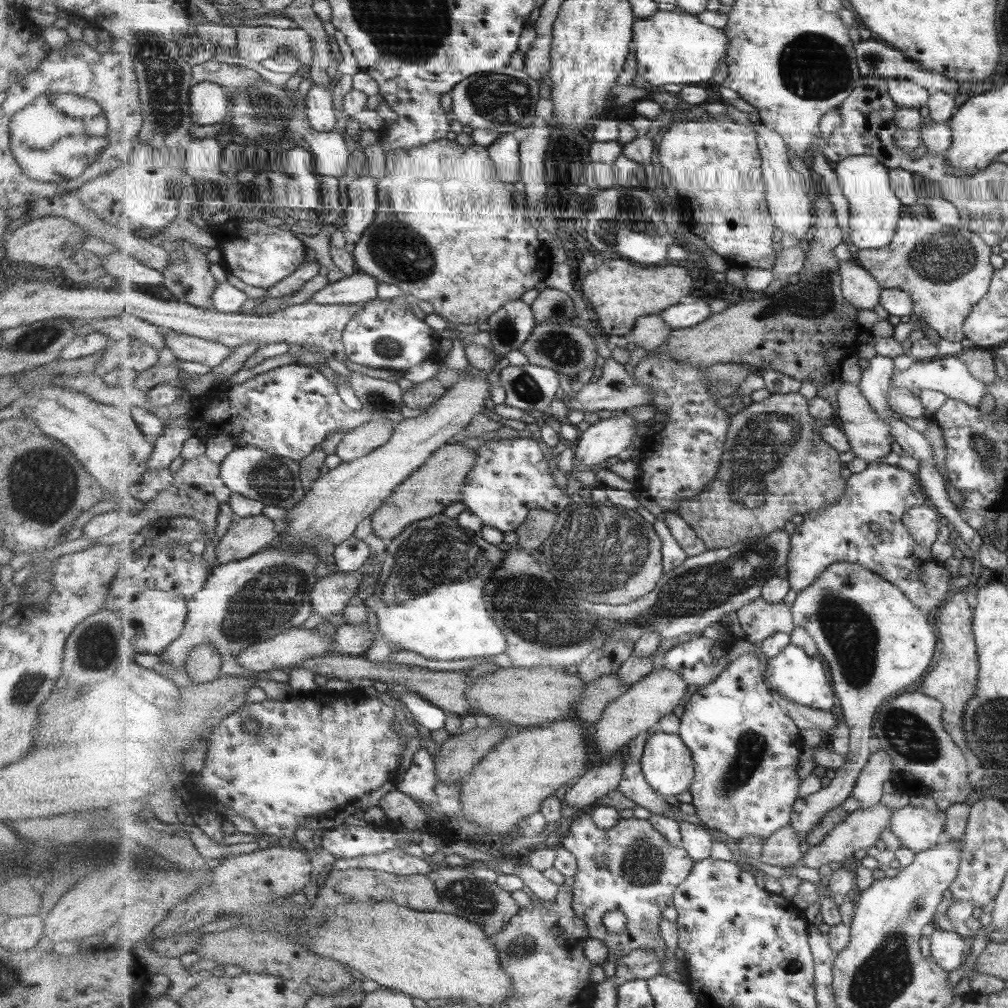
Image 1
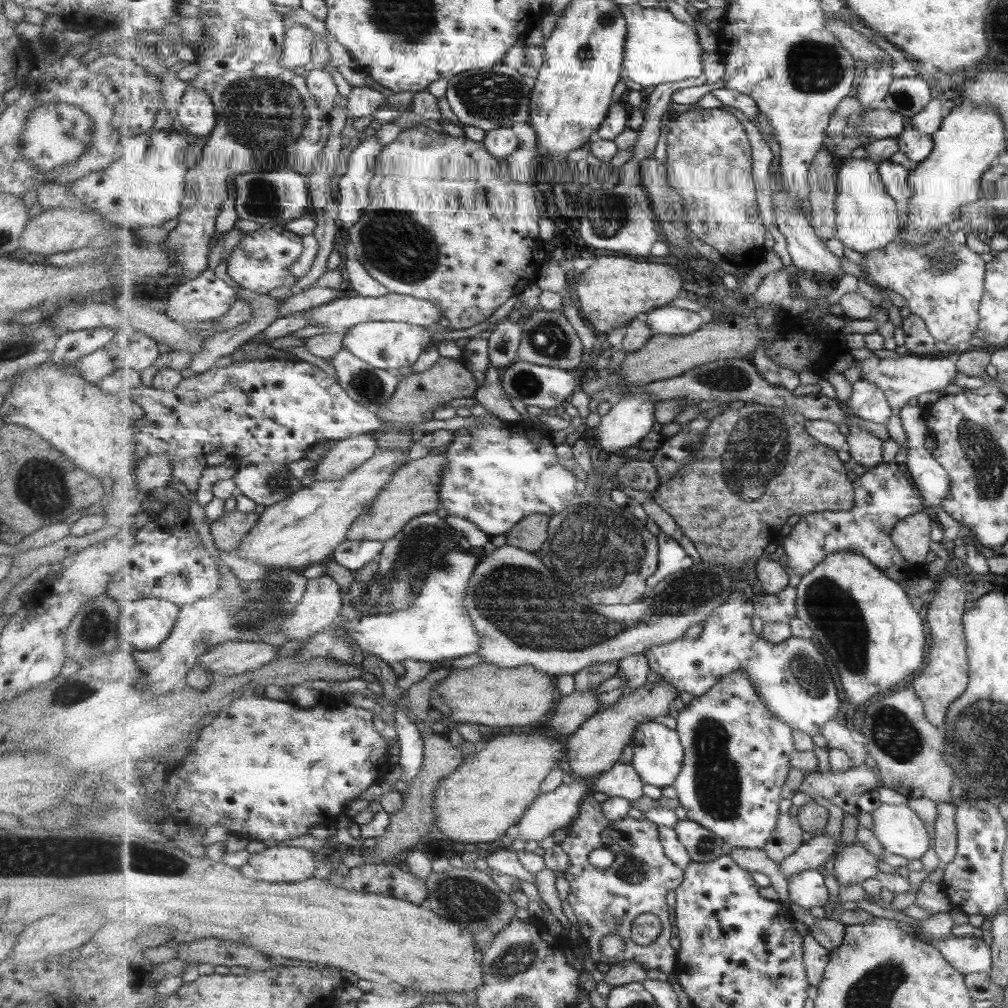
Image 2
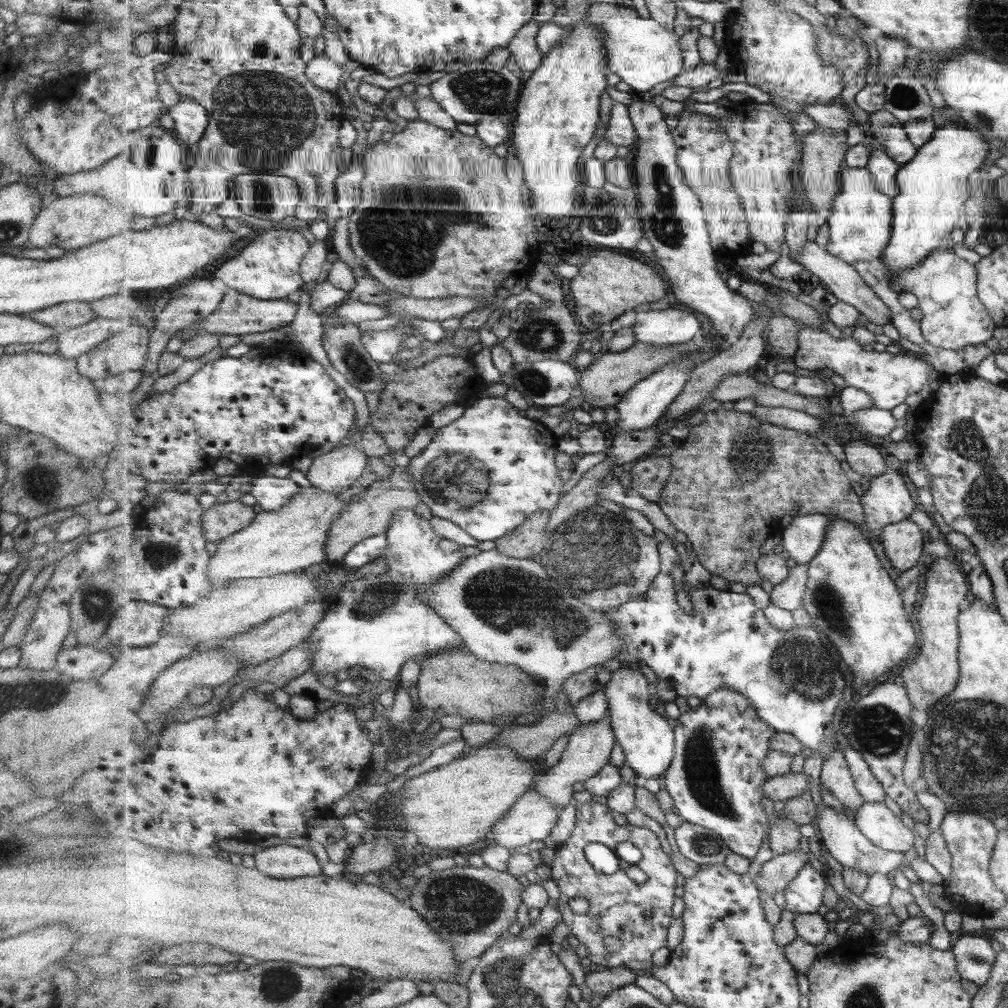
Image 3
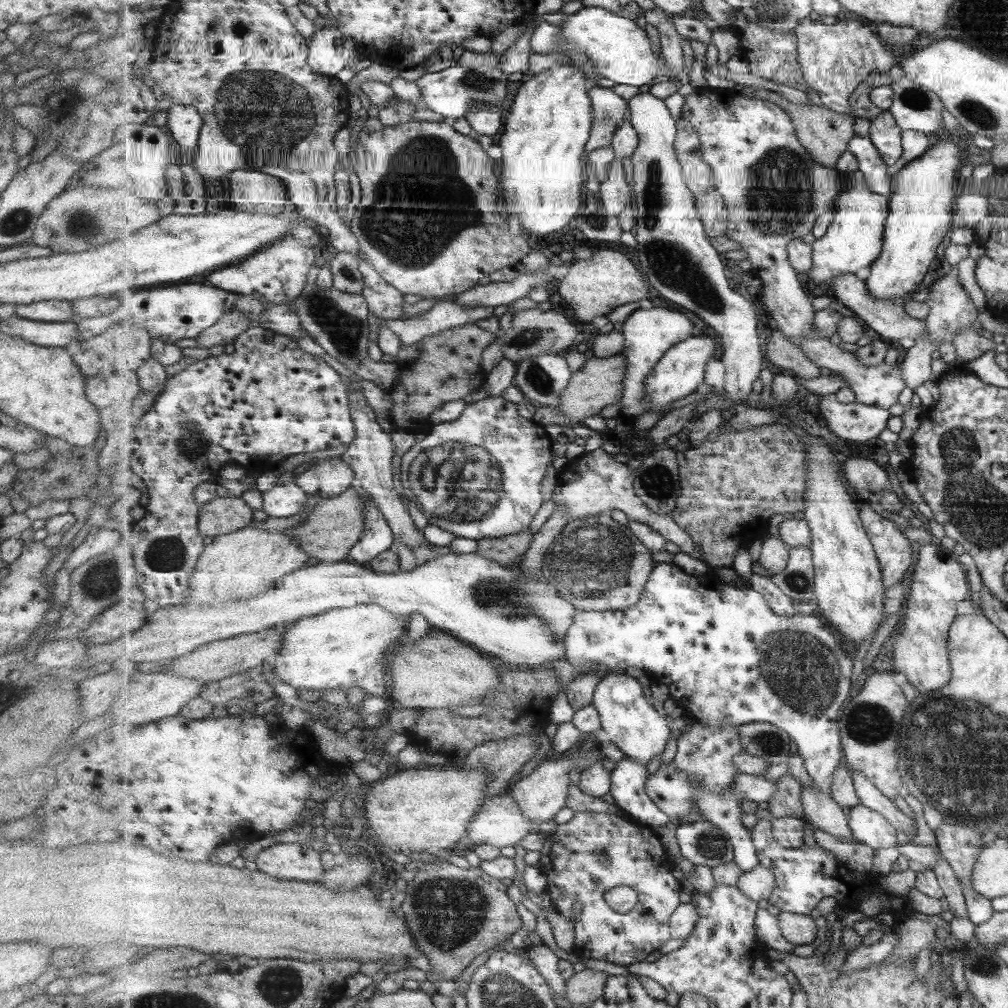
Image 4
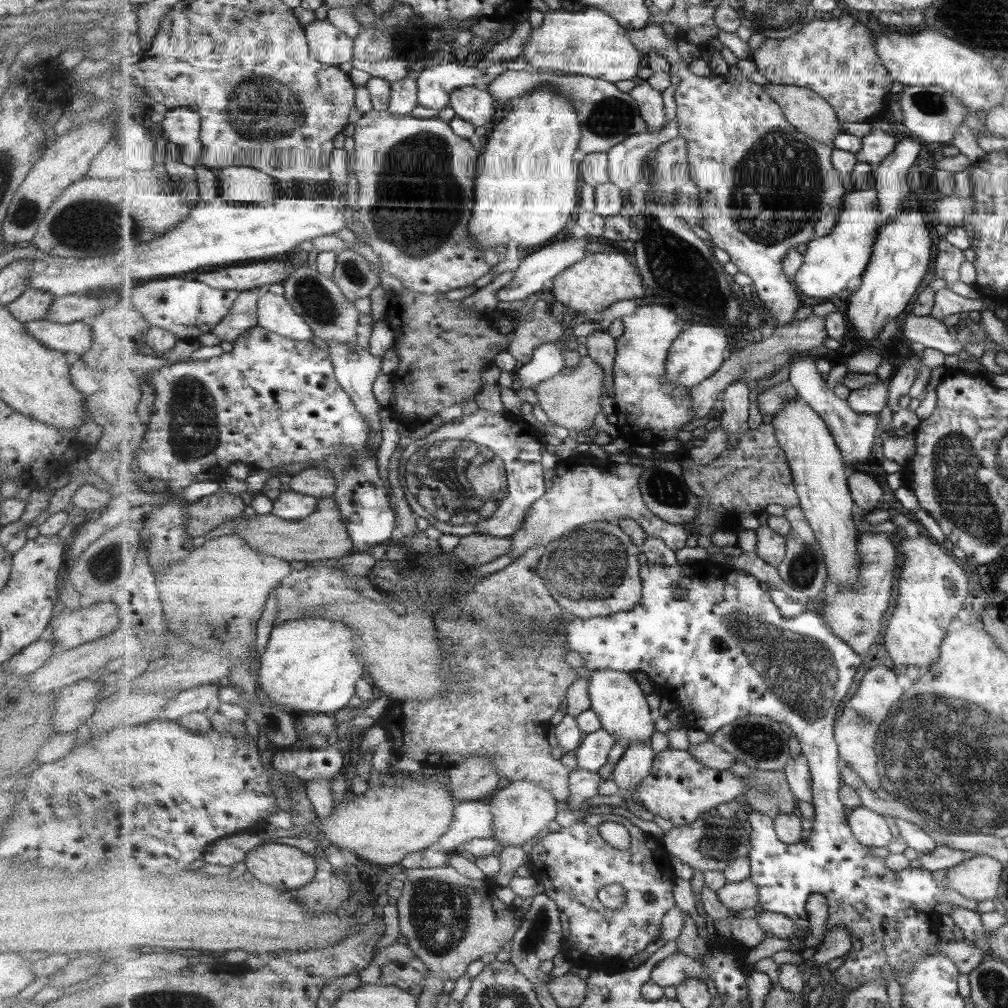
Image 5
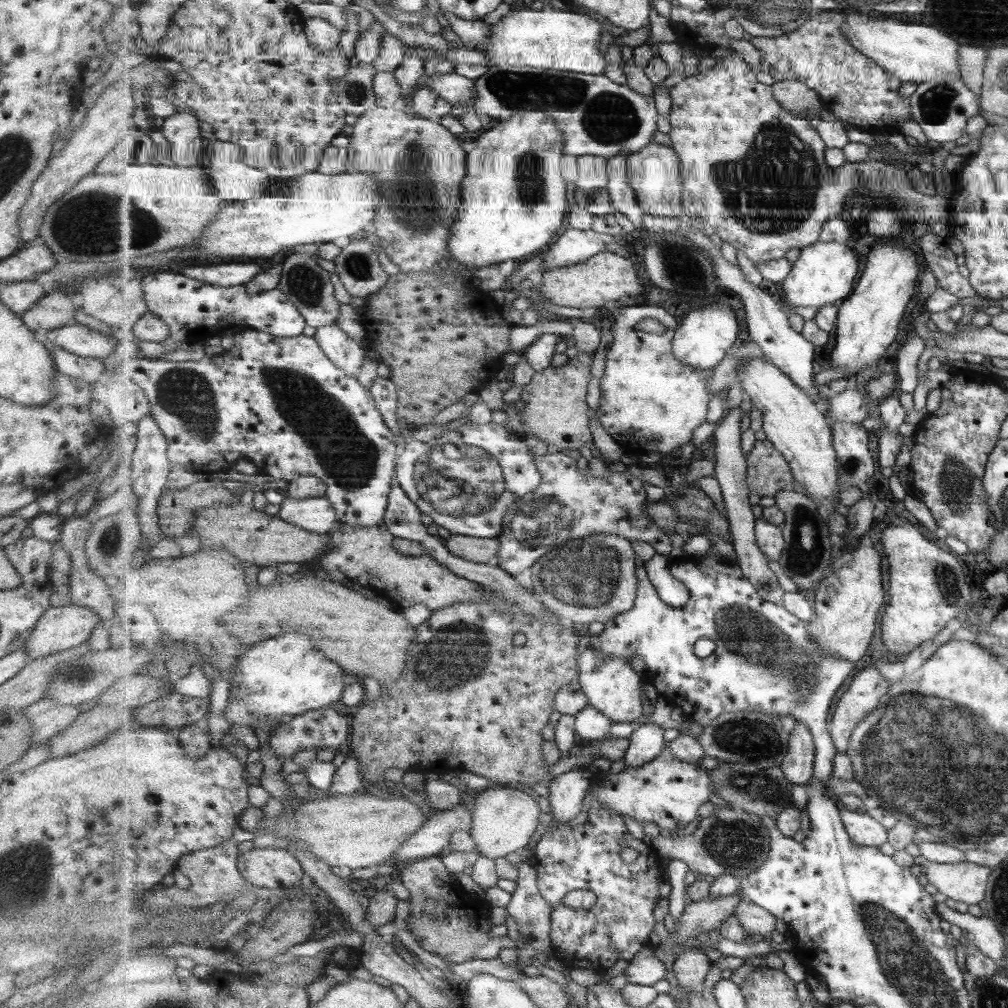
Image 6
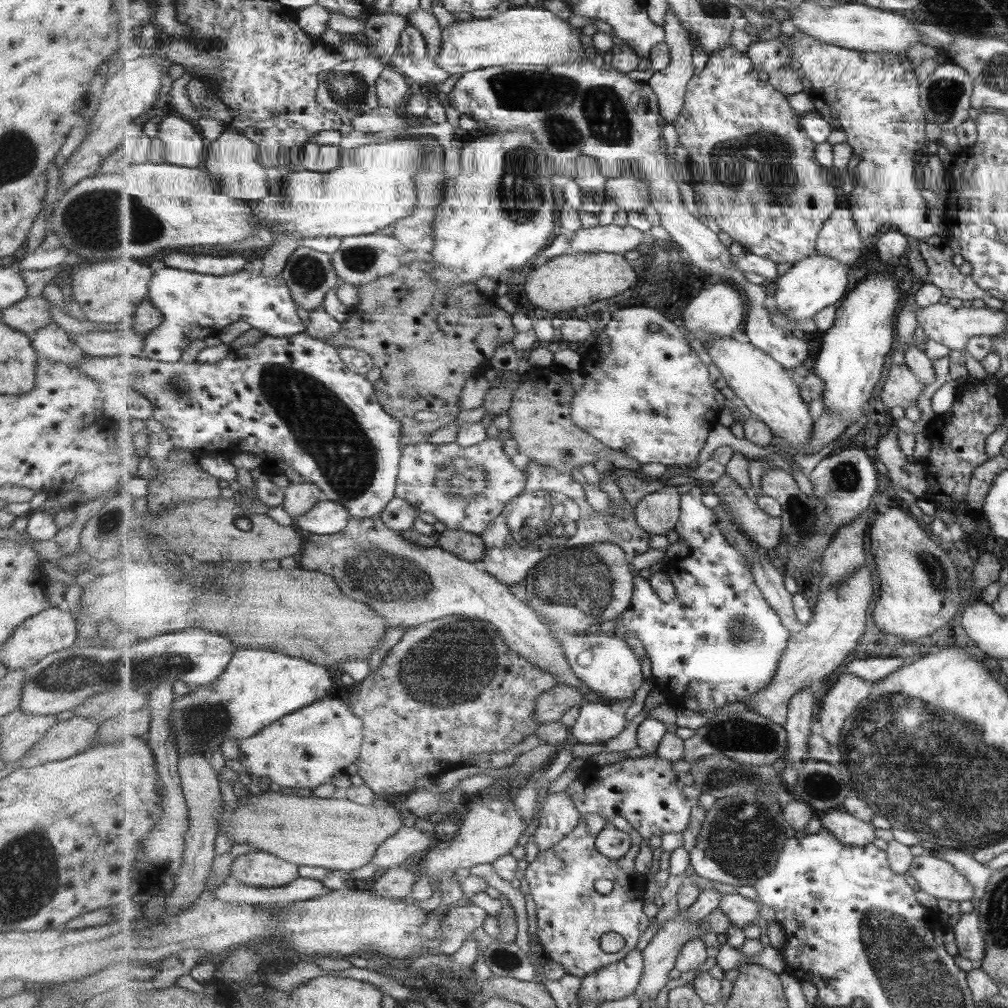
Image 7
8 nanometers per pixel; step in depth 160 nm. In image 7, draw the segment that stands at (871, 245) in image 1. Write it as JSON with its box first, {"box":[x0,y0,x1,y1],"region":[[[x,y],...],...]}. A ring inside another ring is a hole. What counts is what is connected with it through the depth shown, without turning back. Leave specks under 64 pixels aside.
{"box":[773,252,849,320],"region":[[[816,252],[813,256],[794,263],[792,267],[776,281],[773,300],[782,314],[793,320],[809,320],[820,314],[824,308],[832,306],[847,292],[849,278],[844,264],[834,258],[821,256]]]}

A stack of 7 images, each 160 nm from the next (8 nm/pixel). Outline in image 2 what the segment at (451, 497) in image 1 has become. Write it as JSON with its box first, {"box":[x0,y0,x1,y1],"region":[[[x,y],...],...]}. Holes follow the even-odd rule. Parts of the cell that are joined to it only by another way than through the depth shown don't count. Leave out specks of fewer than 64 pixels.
{"box":[346,452,446,541],"region":[[[443,452],[438,455],[427,455],[401,465],[391,479],[376,496],[375,502],[368,511],[363,511],[350,526],[346,540],[380,540],[388,541],[399,534],[405,525],[416,516],[435,513],[441,507],[439,496],[442,470],[446,465]]]}

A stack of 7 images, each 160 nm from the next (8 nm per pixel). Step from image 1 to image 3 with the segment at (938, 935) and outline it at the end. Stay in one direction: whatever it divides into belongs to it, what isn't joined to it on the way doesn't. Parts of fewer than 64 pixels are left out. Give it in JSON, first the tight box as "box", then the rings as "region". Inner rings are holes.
{"box":[949,935,995,986],"region":[[[963,935],[949,948],[956,959],[956,971],[962,979],[984,986],[990,979],[991,966],[994,966],[995,951],[989,942],[979,936]]]}

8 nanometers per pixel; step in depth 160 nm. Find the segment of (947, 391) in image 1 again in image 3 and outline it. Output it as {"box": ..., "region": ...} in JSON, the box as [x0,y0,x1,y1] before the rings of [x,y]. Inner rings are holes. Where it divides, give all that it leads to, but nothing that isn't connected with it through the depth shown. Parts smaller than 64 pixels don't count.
{"box":[795,323,936,410],"region":[[[800,323],[798,334],[799,348],[795,356],[795,364],[799,368],[818,371],[829,368],[845,380],[845,386],[864,390],[877,408],[893,410],[903,404],[909,395],[918,393],[926,383],[936,376],[935,371],[926,359],[916,359],[910,353],[900,352],[897,355],[884,350],[863,350],[848,333],[841,339],[831,336],[821,327]]]}

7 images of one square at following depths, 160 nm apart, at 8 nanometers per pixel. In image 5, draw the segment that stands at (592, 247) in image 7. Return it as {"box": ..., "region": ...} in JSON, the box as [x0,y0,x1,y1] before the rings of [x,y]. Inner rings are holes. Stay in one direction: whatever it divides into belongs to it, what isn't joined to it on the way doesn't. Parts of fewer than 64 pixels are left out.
{"box":[499,235,589,302],"region":[[[564,235],[559,240],[561,242],[557,242],[553,246],[547,246],[543,250],[539,250],[539,252],[524,254],[520,267],[516,270],[517,275],[515,275],[511,285],[499,291],[499,300],[513,302],[513,300],[523,300],[527,297],[534,298],[544,290],[547,282],[553,282],[567,268],[588,256],[587,246],[589,246],[589,238],[585,236],[577,238],[577,236],[573,235],[567,237]]]}

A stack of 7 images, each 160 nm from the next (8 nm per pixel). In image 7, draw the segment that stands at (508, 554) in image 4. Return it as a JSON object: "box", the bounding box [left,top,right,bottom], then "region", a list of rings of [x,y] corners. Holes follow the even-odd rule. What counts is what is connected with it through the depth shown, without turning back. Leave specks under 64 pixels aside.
{"box":[437,529,487,561],"region":[[[446,529],[437,535],[437,539],[439,547],[468,561],[481,561],[487,550],[482,535],[472,532]]]}

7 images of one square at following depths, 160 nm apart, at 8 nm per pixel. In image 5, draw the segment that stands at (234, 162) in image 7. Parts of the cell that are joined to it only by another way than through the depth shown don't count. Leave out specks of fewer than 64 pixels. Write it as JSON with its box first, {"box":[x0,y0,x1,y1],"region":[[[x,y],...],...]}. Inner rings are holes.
{"box":[218,167,275,204],"region":[[[223,167],[218,176],[222,198],[231,203],[255,204],[259,200],[275,200],[275,178],[261,170]]]}

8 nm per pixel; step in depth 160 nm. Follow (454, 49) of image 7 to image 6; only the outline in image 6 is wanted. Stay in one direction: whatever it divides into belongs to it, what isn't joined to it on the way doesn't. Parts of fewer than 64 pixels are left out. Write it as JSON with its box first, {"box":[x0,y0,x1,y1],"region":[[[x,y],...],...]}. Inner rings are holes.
{"box":[479,4,607,75],"region":[[[547,4],[541,10],[532,7],[511,9],[492,26],[484,47],[479,51],[488,54],[492,66],[527,65],[536,69],[603,75],[607,68],[603,58],[606,42],[607,36],[603,33],[601,22],[576,14],[575,9],[562,7],[559,10]]]}

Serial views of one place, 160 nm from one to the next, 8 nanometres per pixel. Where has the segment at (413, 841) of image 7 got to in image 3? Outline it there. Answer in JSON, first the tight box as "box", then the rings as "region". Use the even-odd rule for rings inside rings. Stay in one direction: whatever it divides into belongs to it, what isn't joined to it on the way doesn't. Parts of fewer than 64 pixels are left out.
{"box":[489,788,560,849],"region":[[[533,788],[492,826],[489,837],[497,845],[510,849],[545,840],[557,824],[560,809]]]}

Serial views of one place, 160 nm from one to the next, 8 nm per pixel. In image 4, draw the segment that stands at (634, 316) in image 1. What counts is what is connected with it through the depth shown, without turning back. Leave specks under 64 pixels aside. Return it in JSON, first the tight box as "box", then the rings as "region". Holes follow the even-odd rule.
{"box":[559,250,649,322],"region":[[[601,250],[593,258],[573,261],[570,271],[560,279],[559,294],[574,310],[581,322],[591,322],[595,316],[606,316],[616,306],[649,298],[649,284],[641,270],[621,252]]]}

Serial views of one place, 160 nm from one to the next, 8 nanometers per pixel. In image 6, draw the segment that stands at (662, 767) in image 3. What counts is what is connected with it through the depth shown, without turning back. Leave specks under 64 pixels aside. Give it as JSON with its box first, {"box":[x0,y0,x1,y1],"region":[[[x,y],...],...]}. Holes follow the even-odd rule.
{"box":[579,645,645,722],"region":[[[590,645],[579,656],[579,678],[581,687],[588,697],[591,706],[604,712],[614,722],[637,720],[645,714],[645,696],[642,691],[644,675],[639,675],[633,666],[625,660],[605,657],[595,652]]]}

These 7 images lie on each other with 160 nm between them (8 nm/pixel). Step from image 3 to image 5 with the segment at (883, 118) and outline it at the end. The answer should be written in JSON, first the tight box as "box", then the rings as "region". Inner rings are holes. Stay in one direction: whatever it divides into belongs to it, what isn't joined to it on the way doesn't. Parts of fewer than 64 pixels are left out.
{"box":[856,129,901,167],"region":[[[873,129],[871,134],[862,138],[863,150],[856,154],[859,163],[868,163],[872,167],[879,166],[895,148],[901,137],[887,134],[880,129]]]}

